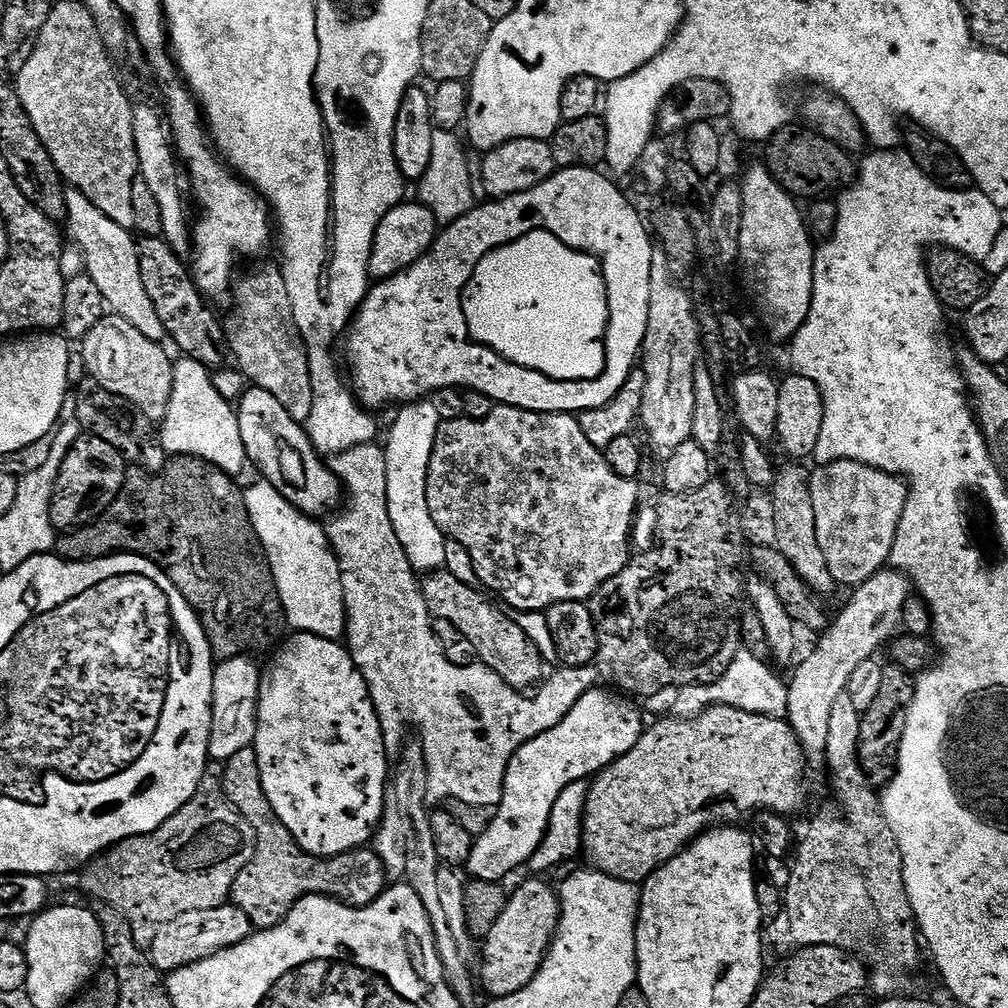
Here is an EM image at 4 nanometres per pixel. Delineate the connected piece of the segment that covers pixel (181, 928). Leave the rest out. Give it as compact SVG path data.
M231 902L210 910L190 910L190 914L182 914L182 918L174 918L174 922L166 922L166 926L158 930L150 949L150 959L161 974L167 974L234 946L253 931L250 918Z

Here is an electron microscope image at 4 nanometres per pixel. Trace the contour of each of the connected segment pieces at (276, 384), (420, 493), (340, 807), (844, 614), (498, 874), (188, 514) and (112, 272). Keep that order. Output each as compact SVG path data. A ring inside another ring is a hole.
M279 267L276 268L260 268L257 272L249 274L245 280L237 279L234 284L234 296L236 292L236 321L233 322L232 328L227 333L226 339L230 345L231 355L236 355L236 364L244 371L244 376L255 387L266 390L266 394L274 394L274 398L278 398L278 402L282 402L282 406L286 406L286 414L290 414L290 418L294 418L300 425L306 425L313 419L316 407L314 406L314 386L312 385L312 375L310 374L310 362L308 361L308 347L304 345L298 330L298 326L294 322L294 309L290 307L290 293L286 291L286 278L283 271Z
M421 398L403 405L399 409L400 417L393 422L388 432L388 444L384 448L390 522L394 522L394 534L398 534L398 542L402 542L406 558L416 574L439 572L448 560L449 545L444 531L434 522L434 514L430 514L430 502L426 502L430 454L434 454L434 442L442 423L442 415L432 402L431 399Z
M296 632L289 635L287 640L288 645L284 649L281 647L275 653L277 656L269 662L268 668L266 664L260 678L261 690L258 698L256 743L254 747L262 790L270 802L270 806L274 806L274 814L278 814L282 826L286 826L286 830L296 839L296 844L303 852L308 853L310 856L319 856L321 858L353 852L356 848L365 847L375 837L376 829L380 827L386 811L384 796L386 800L386 785L390 780L390 753L384 745L382 726L378 722L378 714L374 710L374 702L370 698L366 682L362 678L358 666L354 666L352 656L348 653L348 649L343 643L327 640L326 638L318 638L312 633L304 632Z
M881 570L864 584L855 585L853 592L856 593L849 598L848 605L837 616L835 613L834 619L817 639L821 640L816 649L795 665L796 673L787 681L789 704L786 719L809 761L824 760L826 738L830 738L830 709L837 698L847 693L850 674L854 674L862 662L873 659L876 651L880 647L881 651L886 642L897 635L902 606L910 595L910 581L903 572Z
M597 686L591 688L586 694L582 694L582 698L574 702L570 714L566 714L566 718L562 718L558 726L538 734L538 738L530 738L530 742L523 744L514 754L514 758L510 758L502 786L502 802L495 809L490 826L486 826L481 836L473 839L466 865L469 877L478 880L507 881L507 876L519 864L520 866L527 865L534 850L538 848L547 830L547 823L550 822L550 812L554 809L554 802L562 794L562 790L571 783L579 780L587 781L595 777L597 772L610 767L614 761L622 758L622 754L626 754L636 745L646 727L646 720L640 717L641 709L639 707L636 709L632 705L635 703L627 695L616 690L603 692L602 688Z
M194 456L169 459L164 470L155 473L154 480L164 484L164 488L126 486L95 522L85 528L63 533L57 539L55 555L64 560L97 560L109 554L140 552L147 557L159 558L160 564L168 568L168 576L172 576L172 580L176 580L183 589L184 596L200 608L200 616L204 616L202 630L215 651L226 650L225 659L251 657L256 654L252 652L264 654L275 649L277 640L268 640L268 647L264 644L260 624L268 624L268 620L272 620L272 624L286 624L283 604L270 562L247 513L241 486L236 485L237 481L218 466Z
M65 191L68 214L66 225L72 231L80 252L84 255L86 274L94 278L98 290L102 290L105 305L115 315L121 316L138 334L157 342L165 339L162 318L158 318L154 310L154 302L150 302L150 294L146 294L146 286L142 286L142 270L138 270L138 250L133 233L127 228L118 226L118 222L110 222L102 210L98 210L90 198L78 191Z

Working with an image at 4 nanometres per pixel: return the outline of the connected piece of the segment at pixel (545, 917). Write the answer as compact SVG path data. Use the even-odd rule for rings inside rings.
M530 878L525 884L520 884L508 897L506 906L502 910L502 915L498 917L498 922L494 922L494 930L485 936L482 941L484 947L484 957L480 960L480 974L478 970L478 984L484 987L489 997L509 996L518 994L522 986L526 986L538 974L542 966L544 956L548 948L552 945L552 937L556 935L556 927L560 924L560 898L555 887L547 884L544 878Z

